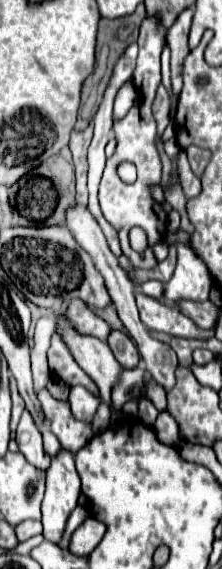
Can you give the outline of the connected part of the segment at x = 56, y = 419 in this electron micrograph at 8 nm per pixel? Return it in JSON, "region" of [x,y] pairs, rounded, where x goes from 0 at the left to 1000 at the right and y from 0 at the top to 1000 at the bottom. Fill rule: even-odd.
{"region":[[[185,685],[167,699],[203,731],[230,740],[230,757],[266,770],[275,784],[320,794],[374,787],[392,773],[419,766],[410,742],[342,738],[320,717],[302,717],[302,703],[248,703],[212,685]]]}

